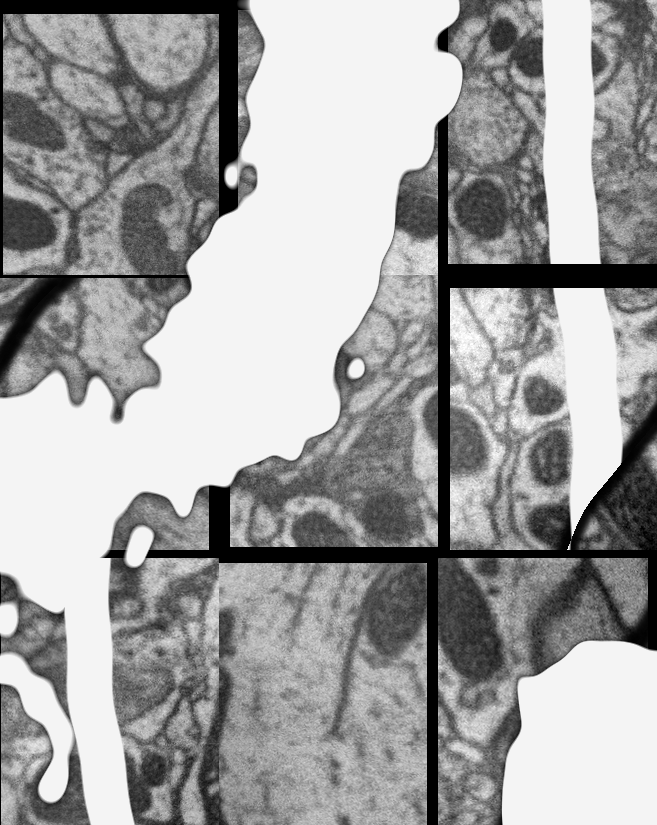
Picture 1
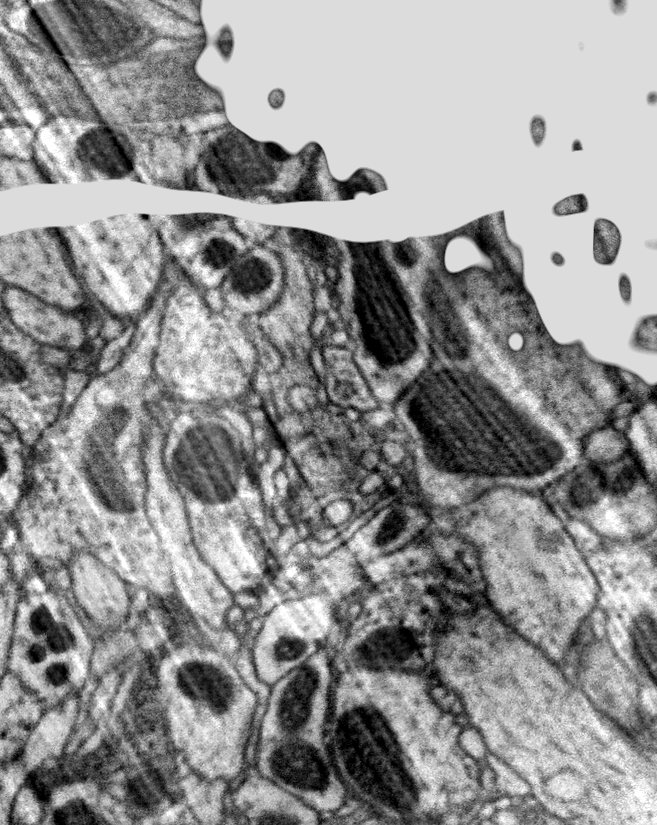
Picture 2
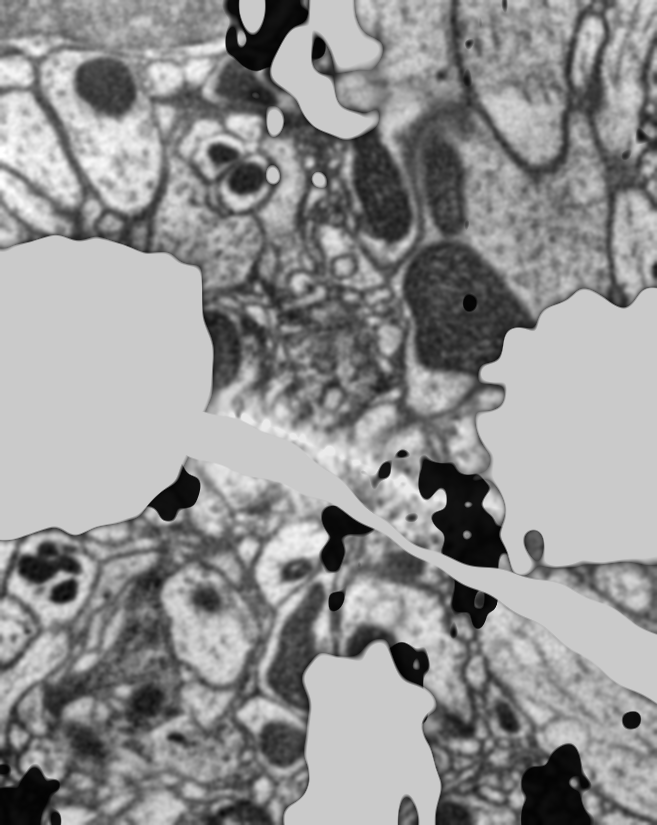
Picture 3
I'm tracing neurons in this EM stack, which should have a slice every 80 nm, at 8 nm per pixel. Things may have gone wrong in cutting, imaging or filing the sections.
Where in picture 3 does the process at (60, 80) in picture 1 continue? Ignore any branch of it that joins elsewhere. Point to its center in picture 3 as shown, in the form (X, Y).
(39, 213)

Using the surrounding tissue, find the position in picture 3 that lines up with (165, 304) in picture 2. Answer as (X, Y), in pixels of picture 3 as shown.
(163, 203)

